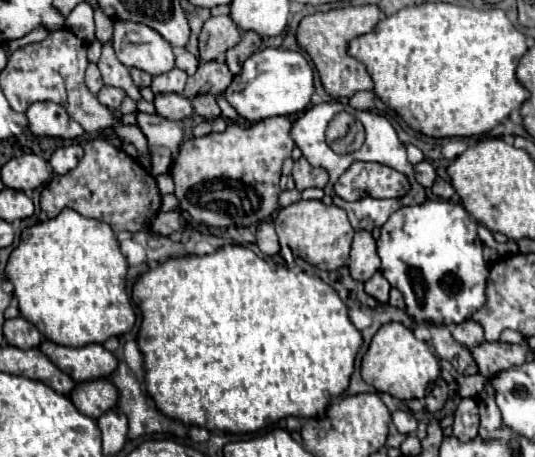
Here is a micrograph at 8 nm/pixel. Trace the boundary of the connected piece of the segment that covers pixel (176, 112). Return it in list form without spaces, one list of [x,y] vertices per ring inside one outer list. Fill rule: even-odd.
[[[159,94],[155,96],[155,110],[167,120],[187,120],[193,114],[193,104],[179,94]]]

